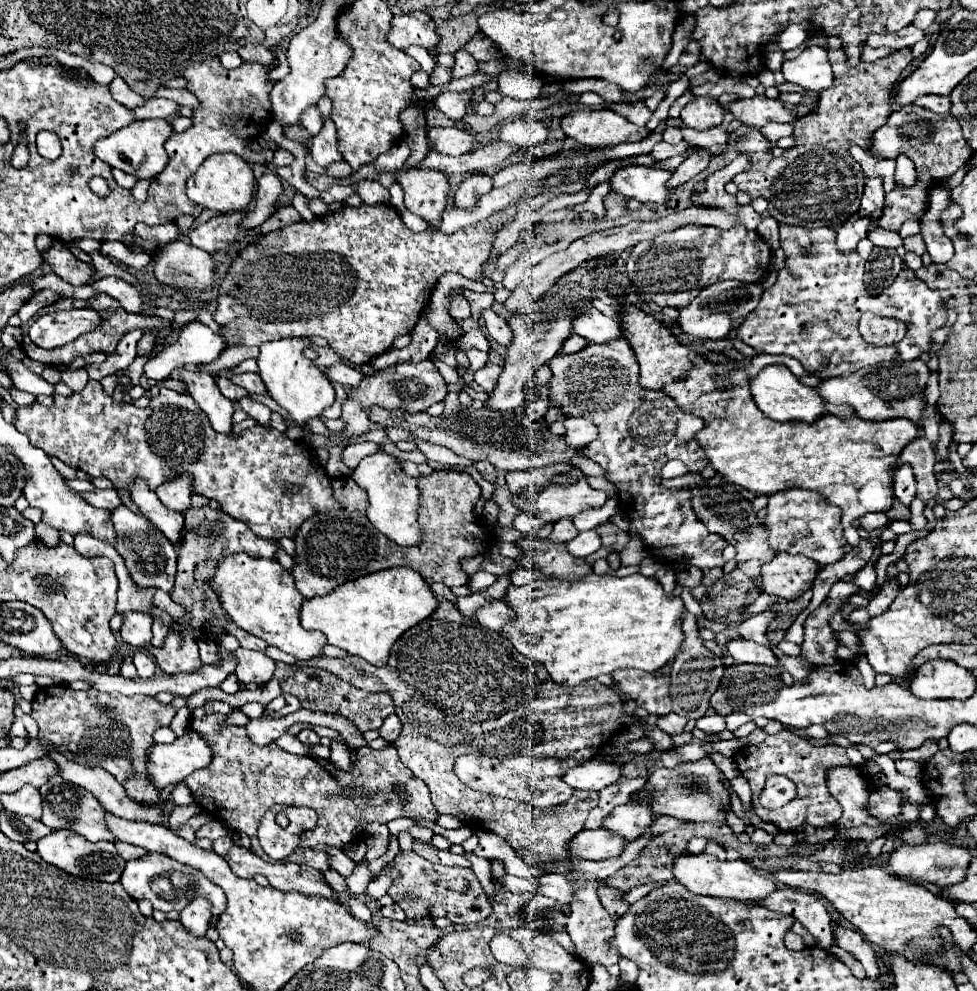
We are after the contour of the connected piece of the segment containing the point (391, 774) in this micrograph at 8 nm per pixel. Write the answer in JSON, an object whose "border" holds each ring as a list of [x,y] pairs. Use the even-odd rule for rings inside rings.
{"border":[[[206,714],[202,718],[192,718],[190,722],[190,728],[196,732],[196,734],[202,734],[202,738],[206,738],[206,742],[210,742],[212,746],[212,762],[210,766],[202,768],[202,770],[194,770],[194,774],[190,774],[184,782],[186,786],[190,788],[192,792],[192,798],[198,806],[202,806],[204,810],[208,810],[214,818],[226,822],[226,826],[230,830],[240,830],[244,834],[250,836],[252,840],[252,852],[256,856],[260,856],[262,860],[268,862],[268,856],[264,854],[262,848],[258,848],[258,824],[260,824],[260,818],[264,816],[264,812],[272,806],[272,804],[282,804],[282,806],[308,806],[312,810],[316,810],[318,814],[318,822],[314,826],[314,830],[306,830],[302,832],[302,838],[298,842],[298,850],[294,850],[294,854],[290,854],[290,858],[286,858],[288,862],[296,862],[296,864],[306,864],[310,868],[316,868],[320,872],[328,870],[328,854],[324,852],[326,846],[336,846],[336,848],[342,848],[346,842],[352,840],[352,834],[354,834],[354,828],[356,826],[362,826],[366,828],[368,822],[376,820],[376,822],[390,822],[394,818],[426,818],[430,822],[436,822],[438,820],[438,812],[430,800],[430,790],[428,786],[416,778],[406,766],[402,766],[400,758],[398,758],[398,752],[396,748],[390,744],[382,750],[372,750],[368,746],[364,748],[358,748],[356,750],[356,762],[352,764],[352,772],[336,772],[336,776],[332,776],[328,770],[324,770],[314,758],[308,758],[308,756],[296,756],[296,754],[288,754],[284,750],[280,750],[274,742],[268,744],[268,746],[256,746],[248,734],[246,734],[246,728],[236,728],[236,726],[226,726],[224,724],[226,716],[224,714]],[[392,784],[404,784],[408,788],[408,802],[406,804],[400,804],[398,796],[392,792]]]}

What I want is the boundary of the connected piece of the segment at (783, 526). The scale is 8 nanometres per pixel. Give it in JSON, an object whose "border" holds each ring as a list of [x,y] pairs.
{"border":[[[782,490],[778,494],[772,494],[768,500],[768,516],[766,516],[766,534],[770,540],[770,546],[776,552],[788,552],[788,554],[804,554],[812,560],[816,560],[820,566],[838,562],[844,554],[846,538],[842,532],[840,522],[842,510],[838,506],[830,506],[828,502],[822,502],[818,494],[812,490]]]}

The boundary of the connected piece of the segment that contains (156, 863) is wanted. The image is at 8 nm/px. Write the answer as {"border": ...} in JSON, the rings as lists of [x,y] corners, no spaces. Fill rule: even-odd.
{"border":[[[148,852],[142,858],[130,860],[122,872],[120,884],[134,900],[146,898],[152,902],[156,910],[162,910],[162,912],[170,912],[170,910],[180,912],[192,902],[192,898],[198,898],[198,894],[202,894],[202,898],[206,898],[212,904],[214,916],[220,916],[226,910],[226,894],[218,884],[210,882],[204,874],[198,874],[198,870],[194,870],[192,866],[180,864],[174,858],[158,852]]]}

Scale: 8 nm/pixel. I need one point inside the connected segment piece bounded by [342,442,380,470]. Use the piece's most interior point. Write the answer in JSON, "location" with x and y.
{"location":[353,453]}

